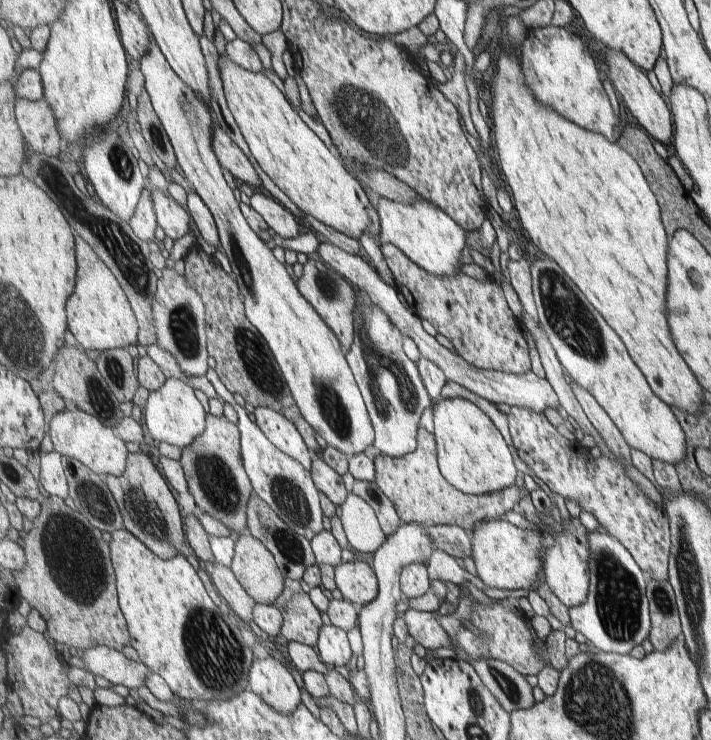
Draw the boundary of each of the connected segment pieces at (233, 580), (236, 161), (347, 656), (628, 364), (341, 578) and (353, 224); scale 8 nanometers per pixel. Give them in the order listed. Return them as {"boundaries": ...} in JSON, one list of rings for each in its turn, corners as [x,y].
{"boundaries":[[[[219,562],[204,566],[230,608],[246,623],[253,622],[255,620],[254,610],[259,603],[245,590],[233,569]]],[[[217,123],[212,129],[214,151],[222,166],[232,174],[238,183],[243,181],[254,189],[261,189],[261,178],[259,178],[255,166],[251,164],[251,160],[247,158],[247,154],[243,154],[243,150]]],[[[333,624],[325,625],[320,631],[317,650],[324,663],[327,663],[331,668],[342,670],[354,655],[354,650],[351,650],[351,644],[347,638],[347,631]]],[[[551,258],[538,259],[535,262],[531,261],[531,266],[539,320],[546,326],[558,357],[574,382],[586,388],[597,399],[597,402],[609,413],[633,448],[641,450],[650,458],[671,463],[673,466],[682,463],[688,447],[686,432],[672,406],[655,394],[644,371],[632,359],[628,346],[621,335],[613,330],[612,326],[609,326],[605,317],[596,309],[596,306],[593,306],[580,286],[573,282],[573,279],[555,260]]],[[[364,561],[341,563],[336,568],[338,590],[359,608],[374,601],[380,592],[377,573]]],[[[225,52],[218,61],[219,75],[232,116],[243,134],[251,153],[262,170],[278,188],[303,212],[304,216],[315,217],[342,233],[359,240],[365,232],[372,235],[374,242],[380,240],[380,214],[369,198],[365,186],[353,176],[343,160],[335,158],[325,142],[303,122],[303,118],[293,110],[281,88],[263,73],[246,69]]]]}

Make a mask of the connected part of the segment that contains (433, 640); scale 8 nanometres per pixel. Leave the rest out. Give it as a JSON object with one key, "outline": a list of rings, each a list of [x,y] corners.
{"outline":[[[408,609],[403,619],[406,622],[409,636],[413,637],[426,650],[441,648],[441,646],[455,649],[451,636],[437,621],[436,613]]]}

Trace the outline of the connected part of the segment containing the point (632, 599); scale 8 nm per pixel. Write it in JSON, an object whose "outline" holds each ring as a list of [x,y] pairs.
{"outline":[[[591,531],[588,534],[591,555],[591,588],[584,605],[570,609],[571,626],[600,651],[631,654],[652,631],[648,581],[643,569],[627,547],[612,534]]]}

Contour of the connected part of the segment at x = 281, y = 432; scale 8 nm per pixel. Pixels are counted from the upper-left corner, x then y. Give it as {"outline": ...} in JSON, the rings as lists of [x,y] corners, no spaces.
{"outline":[[[269,407],[257,408],[255,419],[277,448],[285,451],[285,454],[289,454],[290,457],[296,458],[310,471],[312,470],[314,453],[293,422]]]}

